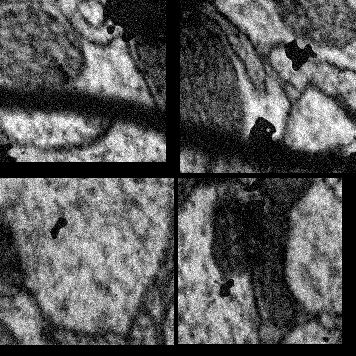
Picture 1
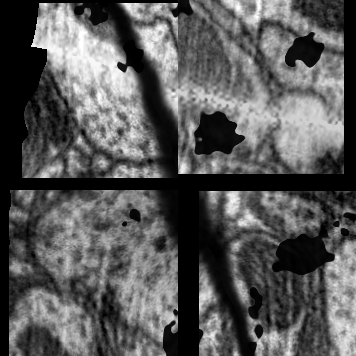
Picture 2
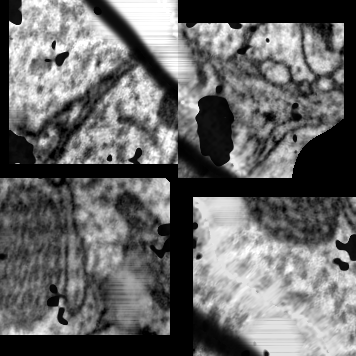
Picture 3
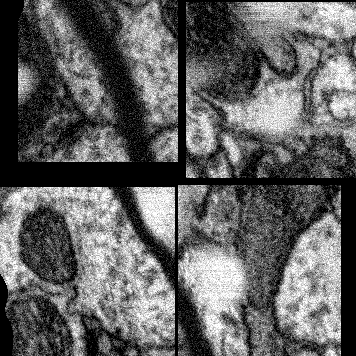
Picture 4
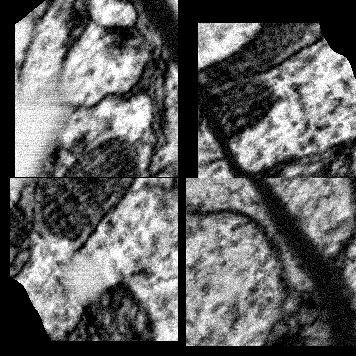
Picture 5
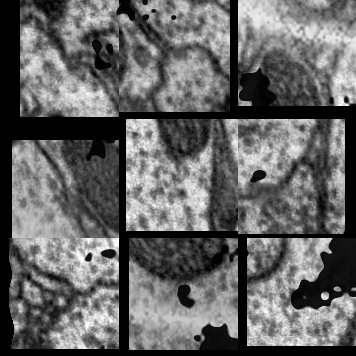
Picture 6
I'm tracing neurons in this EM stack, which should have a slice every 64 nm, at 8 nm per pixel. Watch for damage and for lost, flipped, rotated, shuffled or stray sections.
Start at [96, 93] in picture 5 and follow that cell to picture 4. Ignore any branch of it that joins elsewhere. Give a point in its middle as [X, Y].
[339, 73]

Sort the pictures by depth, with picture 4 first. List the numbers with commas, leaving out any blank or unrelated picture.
4, 3, 1, 5, 2, 6

